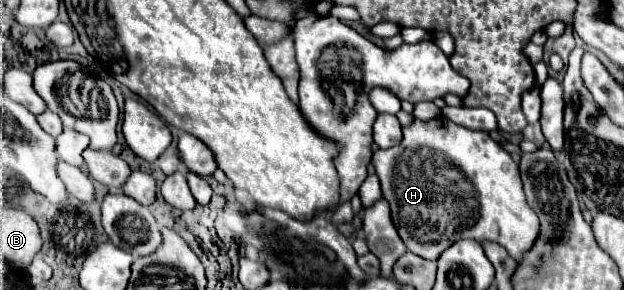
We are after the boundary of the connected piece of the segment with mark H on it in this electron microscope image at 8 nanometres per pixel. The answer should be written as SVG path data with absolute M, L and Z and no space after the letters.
M442 115L426 123L414 119L402 133L400 145L374 151L372 165L408 251L436 261L454 241L468 237L498 243L520 261L538 235L538 217L526 203L518 165L510 153L488 133L454 125Z

